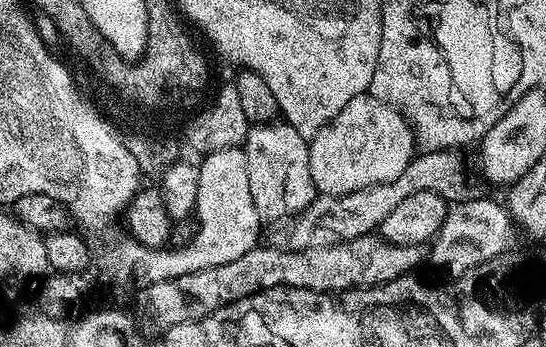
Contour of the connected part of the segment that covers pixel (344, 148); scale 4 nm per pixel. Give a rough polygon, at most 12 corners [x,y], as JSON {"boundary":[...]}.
{"boundary":[[369,92],[308,143],[320,194],[397,180],[406,119]]}

